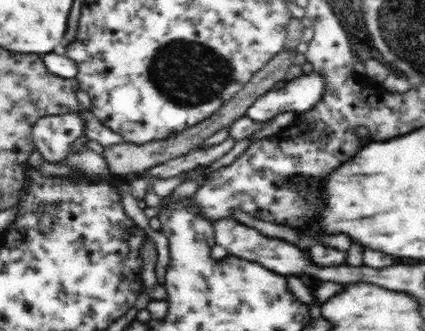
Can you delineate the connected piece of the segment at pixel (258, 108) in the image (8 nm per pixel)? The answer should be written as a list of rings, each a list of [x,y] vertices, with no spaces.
[[[316,71],[304,73],[287,81],[282,89],[268,91],[258,97],[245,115],[253,120],[266,122],[286,111],[304,113],[310,111],[316,103],[320,103],[324,89],[324,75]]]

